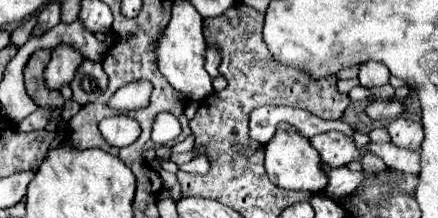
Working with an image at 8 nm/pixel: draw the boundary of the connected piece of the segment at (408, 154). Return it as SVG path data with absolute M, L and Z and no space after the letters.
M370 143L368 151L378 155L390 169L398 169L404 173L420 173L420 149L412 151L398 147L394 143L386 143L386 145Z

